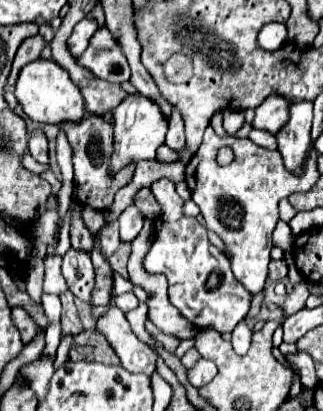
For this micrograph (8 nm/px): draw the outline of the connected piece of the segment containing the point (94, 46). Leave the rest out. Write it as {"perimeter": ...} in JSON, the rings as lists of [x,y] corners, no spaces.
{"perimeter":[[[102,26],[90,38],[90,46],[78,58],[78,62],[94,72],[98,78],[104,78],[108,82],[120,84],[130,78],[130,66],[126,62],[126,56],[122,54],[118,40],[114,40],[114,34],[108,30],[108,26]]]}

